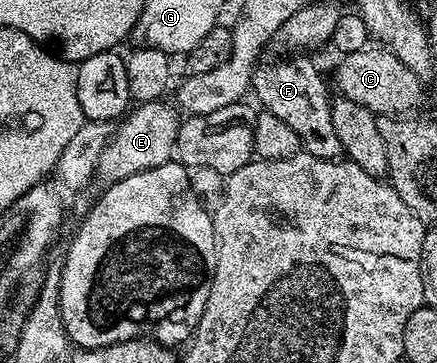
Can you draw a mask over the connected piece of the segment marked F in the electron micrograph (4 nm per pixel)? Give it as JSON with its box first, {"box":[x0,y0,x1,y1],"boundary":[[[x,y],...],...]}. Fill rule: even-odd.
{"box":[252,54,344,157],"boundary":[[[298,54],[293,58],[282,59],[286,60],[272,65],[271,68],[262,69],[262,66],[255,68],[252,83],[253,95],[256,94],[262,99],[261,107],[265,111],[276,114],[276,118],[280,118],[280,122],[288,122],[288,126],[292,126],[292,130],[296,130],[305,151],[312,153],[314,156],[341,157],[344,151],[340,142],[340,134],[336,134],[336,126],[332,124],[332,95],[330,96],[331,89],[328,84],[328,89],[326,89],[326,84],[322,81],[317,66],[310,61],[311,57],[309,55]]]}

